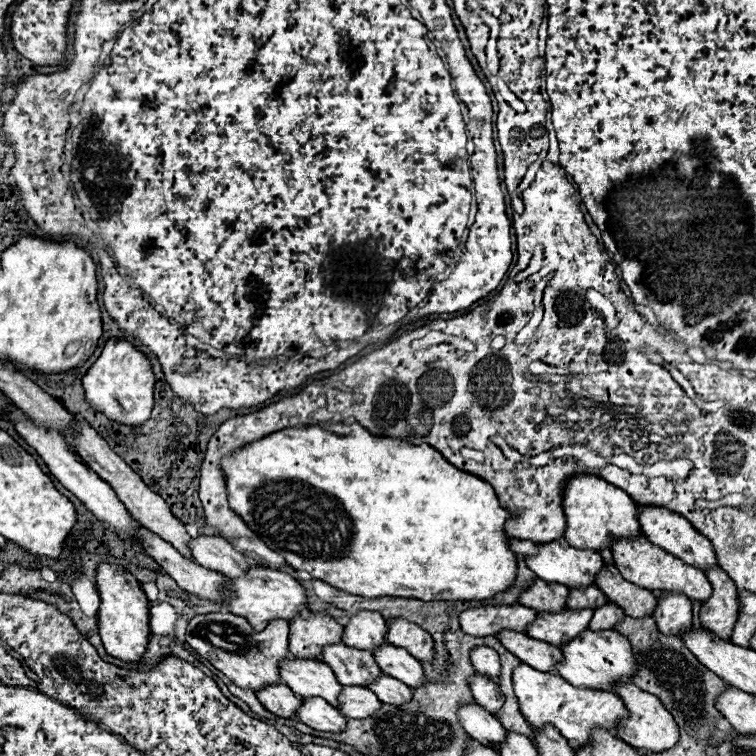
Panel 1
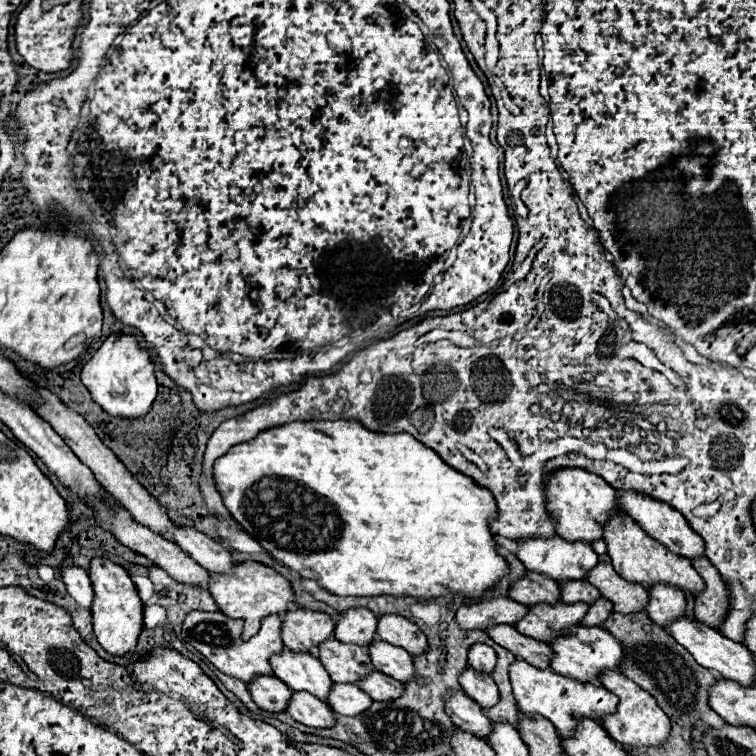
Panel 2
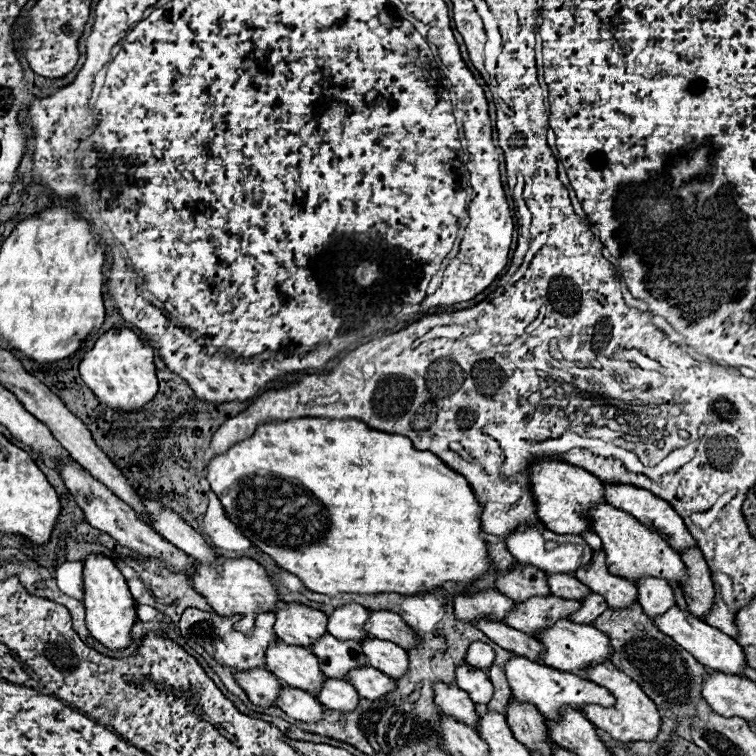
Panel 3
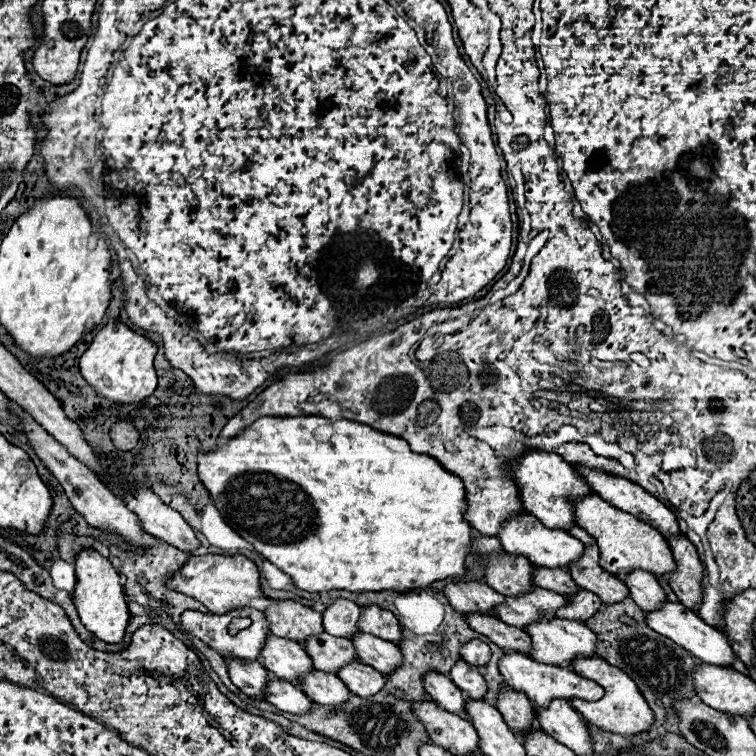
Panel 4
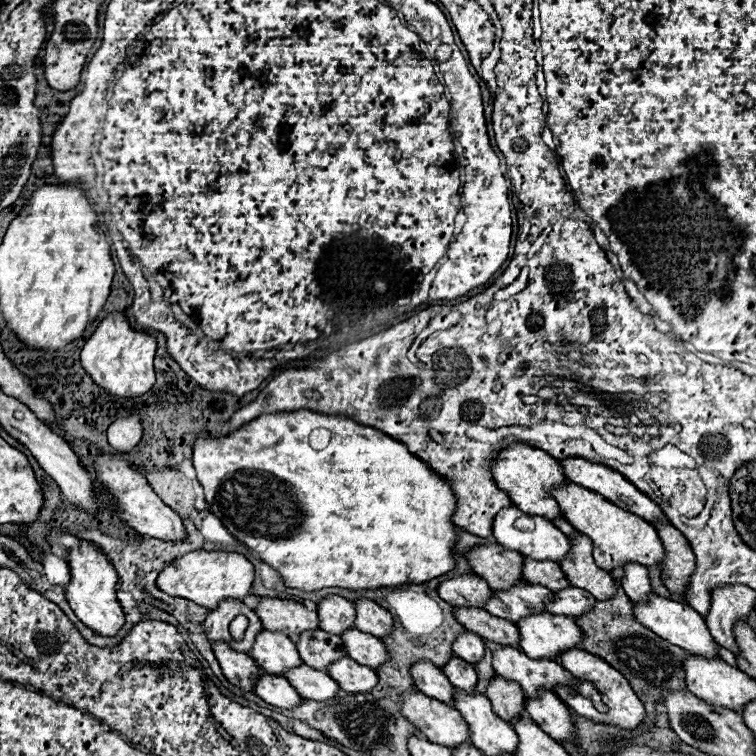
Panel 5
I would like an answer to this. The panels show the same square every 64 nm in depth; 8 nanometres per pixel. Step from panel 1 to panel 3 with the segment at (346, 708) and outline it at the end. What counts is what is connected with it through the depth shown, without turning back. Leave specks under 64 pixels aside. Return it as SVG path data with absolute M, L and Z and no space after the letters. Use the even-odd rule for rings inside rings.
M326 678L320 692L316 694L316 700L326 708L348 712L358 704L360 696L354 692L354 686L350 686L346 680Z

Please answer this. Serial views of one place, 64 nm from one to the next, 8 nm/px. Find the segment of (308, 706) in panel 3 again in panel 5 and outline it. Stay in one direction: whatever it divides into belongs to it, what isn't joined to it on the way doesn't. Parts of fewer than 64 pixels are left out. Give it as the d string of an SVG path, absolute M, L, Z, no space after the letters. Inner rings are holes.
M260 672L256 674L256 682L254 682L254 692L266 700L268 704L280 706L280 708L292 708L300 704L300 696L296 694L296 690L288 684L286 678L282 676L274 676L268 672Z

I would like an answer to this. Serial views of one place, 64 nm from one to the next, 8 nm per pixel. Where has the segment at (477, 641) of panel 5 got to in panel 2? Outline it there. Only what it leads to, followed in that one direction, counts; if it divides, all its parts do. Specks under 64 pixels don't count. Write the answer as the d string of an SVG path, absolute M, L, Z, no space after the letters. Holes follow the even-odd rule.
M474 644L468 652L468 666L482 672L492 672L496 666L496 652L486 644Z

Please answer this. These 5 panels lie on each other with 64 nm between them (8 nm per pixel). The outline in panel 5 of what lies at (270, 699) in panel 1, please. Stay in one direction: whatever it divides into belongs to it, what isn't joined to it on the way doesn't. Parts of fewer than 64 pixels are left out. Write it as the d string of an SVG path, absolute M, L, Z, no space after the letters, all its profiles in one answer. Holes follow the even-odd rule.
M224 640L220 642L212 642L212 652L224 672L224 676L228 678L228 682L250 690L252 692L252 678L258 672L258 666L254 664L254 660L250 660L250 656L232 650Z

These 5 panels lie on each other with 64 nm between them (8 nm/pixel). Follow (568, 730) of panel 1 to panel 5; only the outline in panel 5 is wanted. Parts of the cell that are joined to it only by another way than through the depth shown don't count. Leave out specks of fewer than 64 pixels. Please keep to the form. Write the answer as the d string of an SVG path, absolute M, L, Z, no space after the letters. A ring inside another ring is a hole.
M498 646L492 650L492 668L498 676L504 676L512 682L518 682L528 696L536 696L538 688L554 690L556 684L572 686L580 694L598 700L598 692L592 684L572 678L560 664L554 660L532 660L514 646Z

